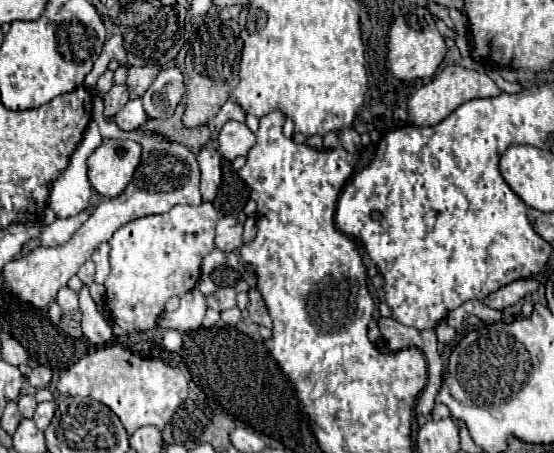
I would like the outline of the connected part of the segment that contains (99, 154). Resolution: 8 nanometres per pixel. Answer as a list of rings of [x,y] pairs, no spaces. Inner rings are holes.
[[[106,139],[88,157],[88,181],[102,197],[118,197],[130,183],[140,161],[142,147],[136,141]]]

